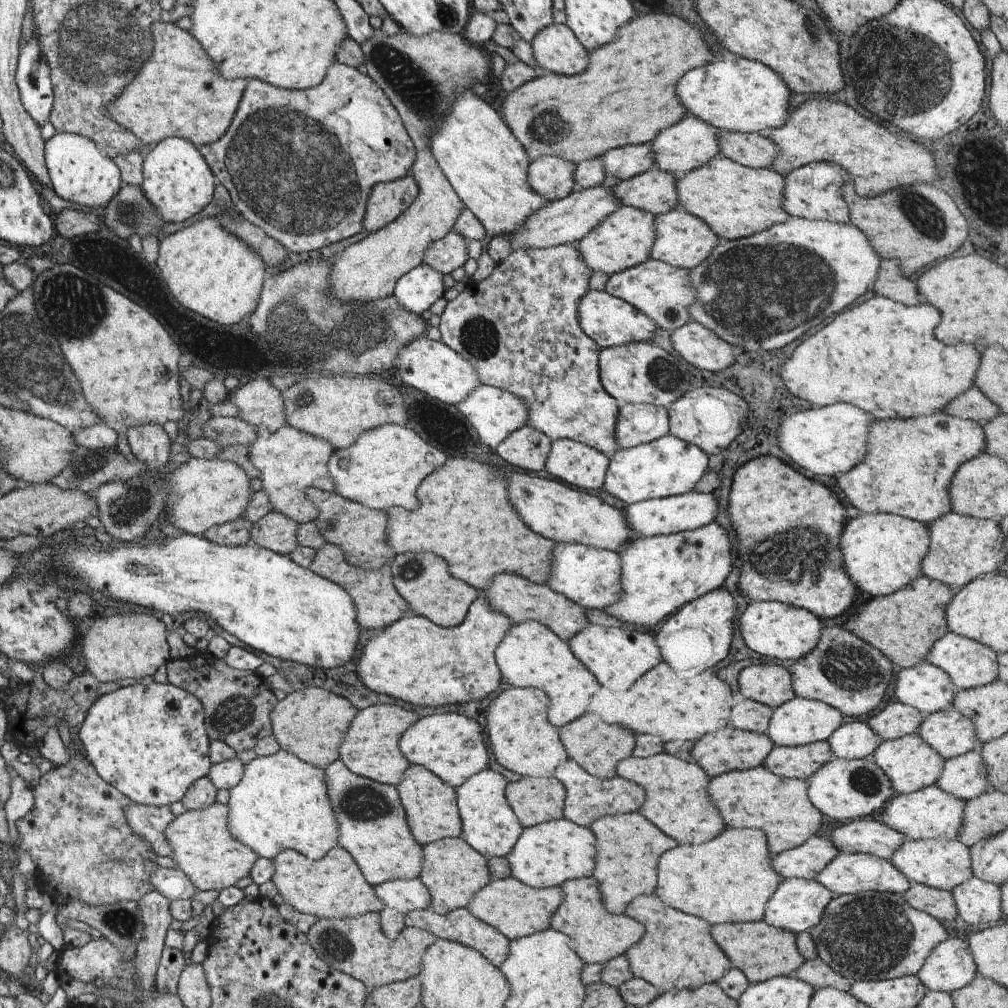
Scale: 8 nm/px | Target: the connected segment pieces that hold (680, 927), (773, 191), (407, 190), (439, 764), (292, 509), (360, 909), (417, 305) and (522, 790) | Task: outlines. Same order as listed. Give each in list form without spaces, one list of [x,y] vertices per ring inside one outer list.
[[[655,894],[632,899],[625,914],[640,921],[646,929],[642,940],[625,952],[633,976],[643,978],[661,993],[718,983],[733,967],[726,953],[712,938],[711,924],[707,920],[666,906]]]
[[[724,156],[680,176],[677,180],[679,204],[690,214],[705,220],[722,239],[741,239],[765,231],[792,218],[783,207],[786,176],[772,168],[755,169]]]
[[[410,174],[395,181],[375,184],[367,200],[363,228],[373,233],[383,229],[414,202],[418,193],[419,186]]]
[[[430,714],[416,721],[399,740],[399,749],[412,765],[422,765],[454,788],[488,768],[488,748],[476,720],[462,714]]]
[[[284,424],[276,432],[270,433],[267,429],[259,429],[258,438],[250,445],[251,463],[261,472],[261,479],[264,481],[264,490],[269,496],[271,508],[281,512],[295,520],[298,524],[309,523],[317,520],[319,508],[309,500],[305,490],[314,487],[325,491],[332,491],[334,488],[333,478],[328,470],[329,460],[335,453],[333,444],[325,438],[302,432],[292,425]]]
[[[334,847],[320,860],[312,860],[301,852],[286,849],[273,858],[275,873],[271,878],[284,902],[301,913],[318,919],[358,918],[371,912],[379,913],[384,903],[362,874],[354,857],[344,848]]]
[[[422,262],[398,279],[392,295],[407,311],[421,315],[443,296],[449,283],[444,273]]]
[[[554,776],[522,777],[505,788],[508,804],[524,828],[564,818],[565,796],[565,786]]]

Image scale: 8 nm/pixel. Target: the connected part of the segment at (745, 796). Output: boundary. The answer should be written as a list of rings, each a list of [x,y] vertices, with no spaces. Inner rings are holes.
[[[762,764],[712,777],[708,792],[726,827],[762,829],[767,836],[769,851],[775,856],[804,844],[822,826],[824,816],[810,802],[808,787],[808,780],[776,776]]]

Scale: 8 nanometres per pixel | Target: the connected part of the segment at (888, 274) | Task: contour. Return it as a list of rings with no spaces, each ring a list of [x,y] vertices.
[[[883,259],[879,266],[879,273],[874,290],[878,295],[891,298],[905,305],[919,305],[923,298],[913,283],[901,273],[900,261]]]

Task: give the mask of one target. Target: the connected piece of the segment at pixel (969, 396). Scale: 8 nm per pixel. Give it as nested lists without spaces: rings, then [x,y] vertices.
[[[972,386],[950,401],[943,411],[950,416],[970,419],[982,424],[1002,414],[998,406],[976,386]]]

